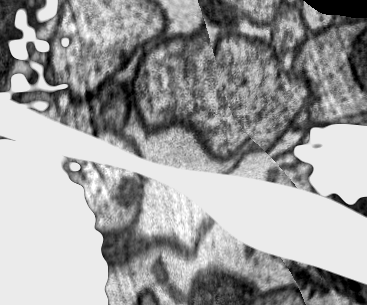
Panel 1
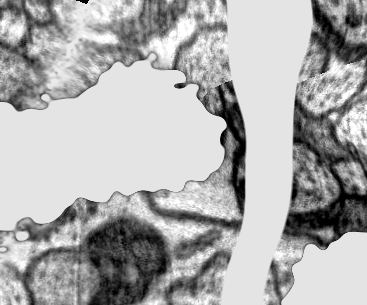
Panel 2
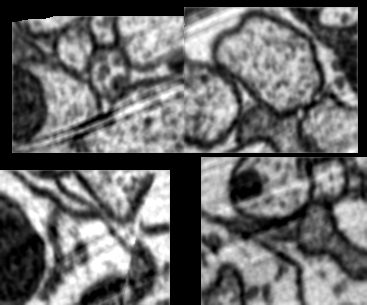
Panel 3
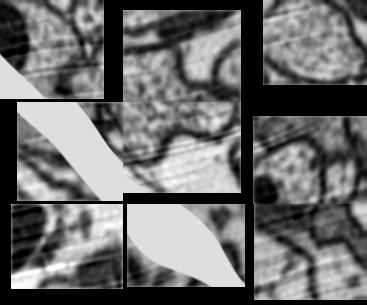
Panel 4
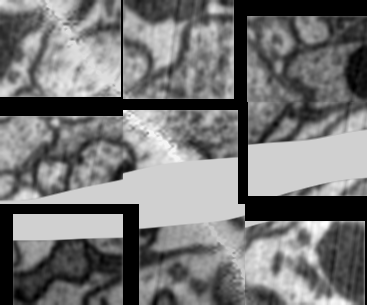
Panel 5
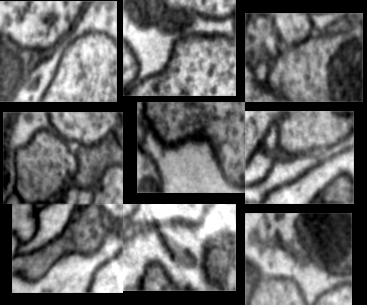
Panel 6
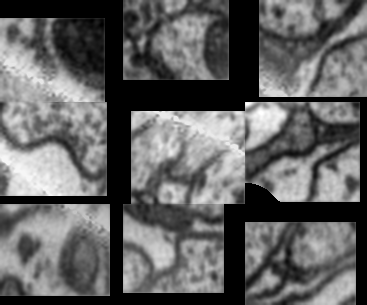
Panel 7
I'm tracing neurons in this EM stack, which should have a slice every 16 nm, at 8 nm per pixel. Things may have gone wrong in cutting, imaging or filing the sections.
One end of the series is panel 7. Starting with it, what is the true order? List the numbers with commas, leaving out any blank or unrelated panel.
7, 3, 4, 5, 1, 2, 6

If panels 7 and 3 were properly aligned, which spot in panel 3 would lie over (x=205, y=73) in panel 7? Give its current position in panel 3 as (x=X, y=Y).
(x=47, y=128)

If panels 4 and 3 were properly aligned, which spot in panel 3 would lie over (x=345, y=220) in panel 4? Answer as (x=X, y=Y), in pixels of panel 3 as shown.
(x=332, y=232)

